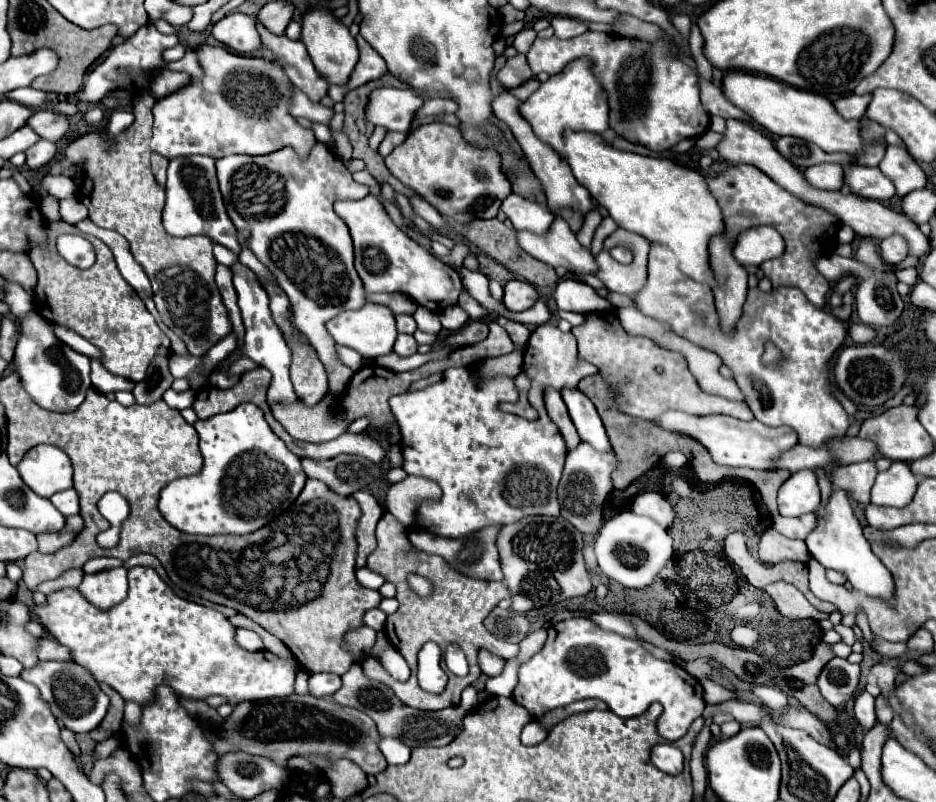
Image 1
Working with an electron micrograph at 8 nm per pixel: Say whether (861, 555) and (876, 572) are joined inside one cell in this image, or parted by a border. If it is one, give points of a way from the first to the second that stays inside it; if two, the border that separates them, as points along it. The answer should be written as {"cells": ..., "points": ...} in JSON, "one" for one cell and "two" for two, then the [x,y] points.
{"cells":"one","points":[[868,564]]}

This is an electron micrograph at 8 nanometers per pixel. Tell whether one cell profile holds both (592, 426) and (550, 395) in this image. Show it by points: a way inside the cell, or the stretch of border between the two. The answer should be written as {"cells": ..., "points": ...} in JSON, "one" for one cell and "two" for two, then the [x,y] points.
{"cells":"two","points":[[561,393],[567,405],[569,416],[582,441]]}

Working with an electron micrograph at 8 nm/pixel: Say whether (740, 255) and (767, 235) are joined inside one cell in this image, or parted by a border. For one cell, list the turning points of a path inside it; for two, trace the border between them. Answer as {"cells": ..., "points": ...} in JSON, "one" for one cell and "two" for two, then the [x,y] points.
{"cells":"one","points":[[753,245]]}

